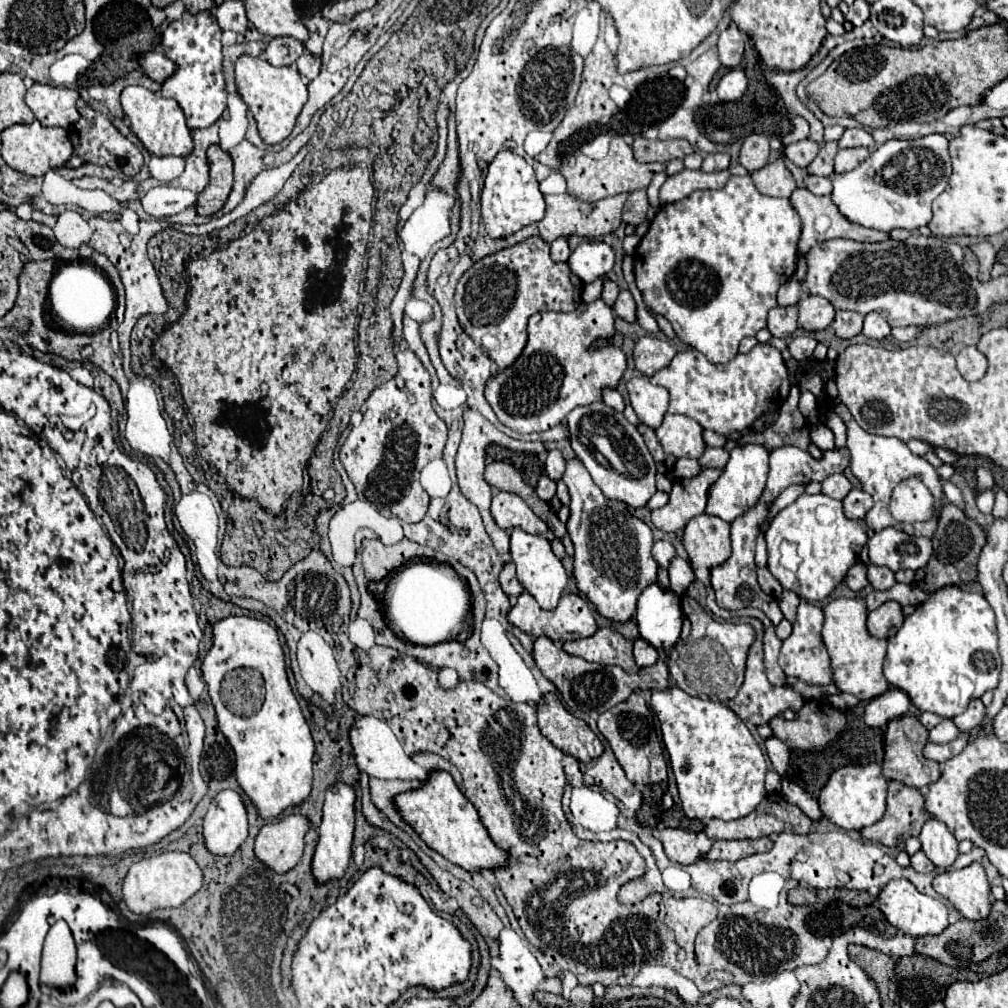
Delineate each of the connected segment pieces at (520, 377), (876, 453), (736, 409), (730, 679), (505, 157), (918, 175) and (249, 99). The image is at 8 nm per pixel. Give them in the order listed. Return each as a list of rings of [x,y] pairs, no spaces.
[[[597,299],[589,305],[583,305],[579,311],[573,311],[573,313],[553,313],[553,311],[535,313],[529,317],[527,331],[529,331],[527,345],[521,351],[521,355],[515,359],[515,363],[511,363],[507,369],[499,371],[485,385],[487,403],[495,411],[497,419],[513,431],[541,433],[541,431],[547,431],[547,429],[559,425],[565,419],[565,415],[569,415],[569,411],[573,411],[573,407],[601,401],[601,389],[617,387],[619,379],[625,373],[627,361],[625,361],[625,353],[619,347],[609,345],[609,347],[601,347],[597,351],[589,349],[597,337],[609,337],[615,331],[613,311],[601,299]]]
[[[827,403],[827,407],[831,407],[831,409],[845,421],[845,425],[847,425],[847,449],[849,449],[849,453],[851,453],[851,463],[849,463],[849,467],[851,467],[853,475],[861,481],[863,489],[865,489],[865,491],[873,497],[873,501],[875,501],[875,505],[873,505],[873,507],[867,511],[867,515],[865,515],[867,527],[873,529],[873,531],[881,531],[881,529],[885,529],[885,527],[895,527],[895,529],[899,529],[899,531],[903,531],[903,533],[907,533],[907,535],[913,535],[913,537],[929,537],[929,539],[931,539],[933,533],[935,533],[935,527],[937,527],[937,517],[931,519],[931,521],[927,521],[927,523],[911,523],[911,525],[907,525],[907,523],[897,523],[897,521],[891,517],[891,513],[889,513],[889,509],[887,509],[887,503],[889,503],[889,497],[891,497],[893,487],[895,487],[899,481],[903,481],[903,479],[907,479],[909,475],[913,475],[913,477],[919,477],[919,479],[933,491],[933,495],[935,495],[935,505],[937,505],[937,509],[939,509],[939,507],[941,507],[943,491],[941,491],[941,479],[939,479],[935,467],[933,467],[929,461],[925,461],[923,457],[913,455],[913,453],[909,451],[909,447],[907,447],[901,439],[897,439],[897,437],[871,435],[871,433],[863,431],[863,429],[855,423],[853,415],[849,415],[849,409],[847,409],[843,403],[839,403],[839,405],[829,405],[829,403]]]
[[[757,343],[757,347],[753,347],[749,353],[741,355],[737,353],[729,363],[725,365],[715,365],[715,363],[709,363],[705,359],[703,353],[695,351],[695,349],[687,349],[687,351],[681,351],[673,357],[673,361],[663,367],[661,371],[657,371],[653,377],[651,377],[651,383],[653,385],[661,385],[669,391],[671,395],[671,403],[669,403],[669,413],[681,413],[681,415],[687,415],[691,419],[695,419],[697,423],[701,423],[701,427],[705,429],[711,429],[719,435],[725,435],[725,437],[735,437],[743,431],[747,431],[751,427],[751,423],[761,417],[765,411],[769,411],[775,403],[781,405],[787,395],[789,395],[789,387],[791,387],[791,381],[789,381],[789,373],[787,373],[787,367],[785,367],[785,361],[781,357],[781,351],[775,349],[773,345],[769,343]]]
[[[687,595],[681,597],[681,609],[683,615],[691,621],[691,635],[685,641],[679,641],[669,653],[671,677],[689,695],[701,699],[707,697],[721,703],[733,699],[743,683],[747,651],[755,639],[753,627],[745,623],[719,623],[695,599]]]
[[[499,151],[489,163],[485,185],[481,189],[481,217],[491,237],[509,237],[525,225],[541,221],[545,215],[545,201],[539,191],[533,167],[513,151]]]
[[[933,133],[921,139],[913,141],[901,141],[901,139],[891,139],[883,143],[873,155],[869,155],[857,169],[843,173],[843,175],[833,175],[833,201],[839,207],[841,215],[845,215],[849,221],[859,223],[869,229],[877,231],[891,231],[891,229],[909,229],[915,231],[931,221],[931,201],[941,195],[947,187],[951,175],[951,157],[949,157],[949,139],[947,135]]]
[[[241,55],[235,63],[235,87],[257,121],[259,137],[267,145],[277,145],[291,135],[295,119],[307,101],[307,83],[301,79],[295,65],[273,67],[261,57]]]

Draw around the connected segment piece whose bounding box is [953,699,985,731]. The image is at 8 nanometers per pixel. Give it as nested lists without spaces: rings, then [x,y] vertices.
[[[973,699],[967,707],[965,713],[957,715],[953,721],[961,731],[971,731],[973,727],[977,727],[981,723],[981,719],[985,717],[985,705],[981,703],[981,699]]]

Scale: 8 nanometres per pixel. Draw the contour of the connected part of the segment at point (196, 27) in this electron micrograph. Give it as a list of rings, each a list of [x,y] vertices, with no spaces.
[[[209,11],[191,15],[183,13],[181,19],[171,21],[169,27],[161,33],[161,45],[165,57],[175,63],[175,73],[163,81],[163,97],[175,99],[185,113],[189,129],[201,129],[213,125],[225,111],[225,81],[223,81],[223,53],[221,53],[221,27]]]

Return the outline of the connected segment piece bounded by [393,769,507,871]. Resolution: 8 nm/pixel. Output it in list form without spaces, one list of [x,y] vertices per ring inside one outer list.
[[[431,771],[429,779],[421,783],[419,789],[409,793],[399,793],[393,797],[393,803],[401,815],[401,819],[415,829],[415,833],[431,847],[433,851],[441,853],[451,863],[467,869],[491,869],[507,863],[507,853],[501,851],[487,835],[485,827],[481,825],[475,807],[465,799],[465,795],[457,789],[455,781],[447,771]]]

